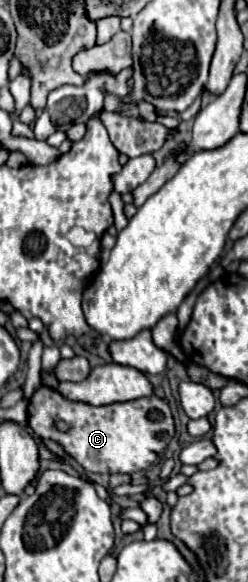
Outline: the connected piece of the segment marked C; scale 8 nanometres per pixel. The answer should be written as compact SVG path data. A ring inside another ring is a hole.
M40 386L32 394L28 402L28 424L40 438L60 444L62 450L70 454L86 472L96 474L134 474L138 470L146 470L174 436L170 406L158 396L130 400L122 404L92 406L86 402L70 402L58 390L48 386ZM56 420L68 422L70 430L56 430Z

